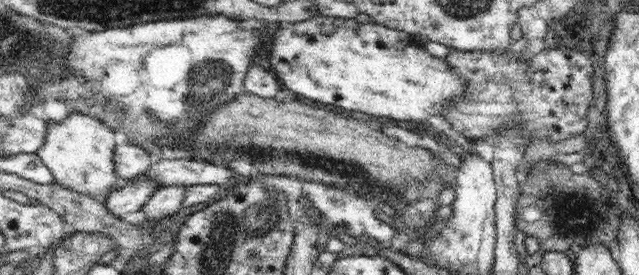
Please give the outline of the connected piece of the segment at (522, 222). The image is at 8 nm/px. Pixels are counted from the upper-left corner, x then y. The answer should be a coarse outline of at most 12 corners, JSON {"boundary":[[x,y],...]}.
{"boundary":[[539,163],[521,185],[519,233],[546,252],[609,245],[619,215],[587,171]]}

